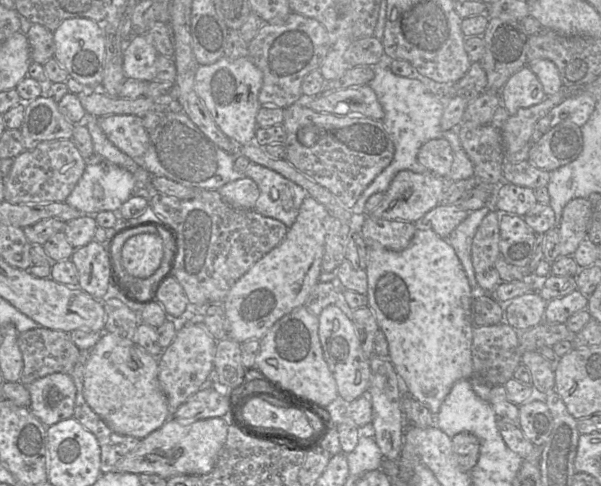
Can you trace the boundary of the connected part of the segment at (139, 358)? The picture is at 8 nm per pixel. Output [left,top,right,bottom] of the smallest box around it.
[83,332,171,440]

